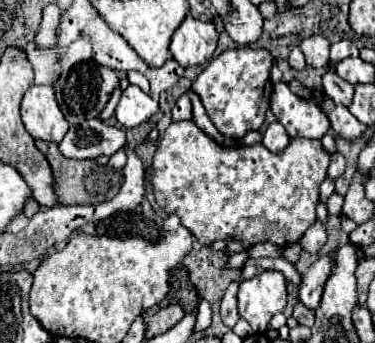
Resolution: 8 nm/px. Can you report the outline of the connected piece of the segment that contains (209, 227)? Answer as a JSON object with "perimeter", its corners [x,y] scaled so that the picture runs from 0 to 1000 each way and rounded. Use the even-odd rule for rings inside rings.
{"perimeter":[[[477,353],[451,364],[413,440],[403,534],[424,603],[445,621],[472,627],[541,714],[621,691],[648,703],[653,720],[669,720],[691,703],[723,703],[744,720],[765,720],[792,708],[808,679],[840,650],[851,539],[872,516],[872,487],[877,446],[861,434],[856,411],[792,399],[776,405],[755,446],[723,446],[696,417],[600,429],[547,394],[515,353]]]}

